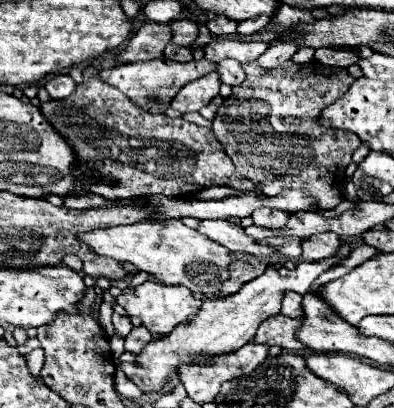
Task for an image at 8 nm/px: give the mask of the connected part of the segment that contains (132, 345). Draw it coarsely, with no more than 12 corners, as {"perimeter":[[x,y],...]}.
{"perimeter":[[133,328],[125,338],[125,350],[139,354],[151,340],[145,328]]}

